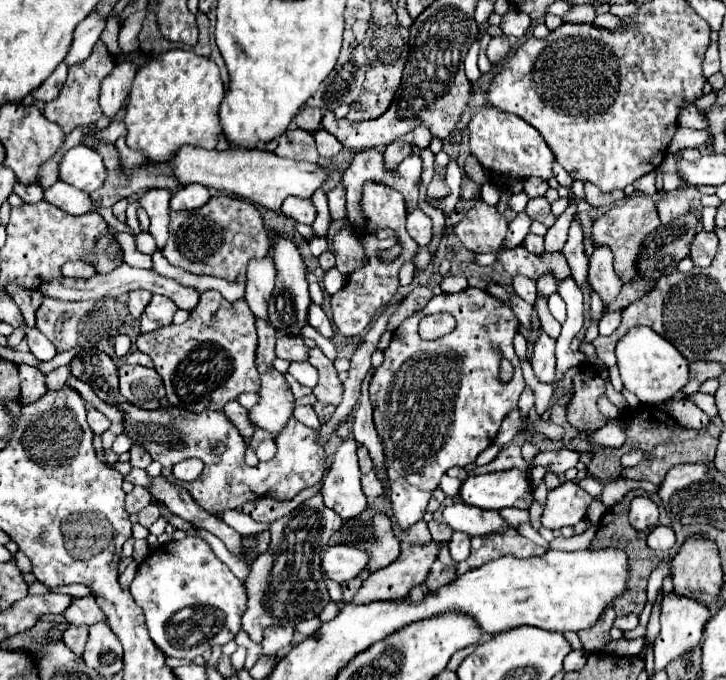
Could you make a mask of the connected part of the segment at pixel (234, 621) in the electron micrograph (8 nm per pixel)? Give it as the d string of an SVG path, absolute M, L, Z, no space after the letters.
M187 536L179 542L167 542L163 548L155 548L141 564L135 580L129 586L137 606L145 614L145 624L149 630L149 638L157 644L157 648L169 658L187 658L195 660L203 652L213 646L223 646L235 638L241 630L241 616L245 612L247 594L245 586L233 576L233 572L215 556L209 544L205 544L197 536Z

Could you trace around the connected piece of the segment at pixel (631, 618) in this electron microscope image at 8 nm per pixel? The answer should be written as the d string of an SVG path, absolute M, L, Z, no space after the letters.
M627 614L627 616L621 616L621 618L615 620L615 626L617 626L619 630L623 630L623 632L633 630L637 624L639 624L639 616L637 616L637 614Z

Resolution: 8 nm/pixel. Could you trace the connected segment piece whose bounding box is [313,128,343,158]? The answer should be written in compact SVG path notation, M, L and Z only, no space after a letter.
M323 128L315 130L313 136L315 136L315 140L317 140L317 150L319 150L319 154L321 154L323 158L331 158L331 156L335 156L335 154L343 148L343 146L339 144L339 140L335 140L335 136L331 136L329 132L325 132Z

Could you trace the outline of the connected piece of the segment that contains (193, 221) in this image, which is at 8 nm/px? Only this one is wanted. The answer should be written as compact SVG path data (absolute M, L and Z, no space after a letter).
M221 194L197 210L171 212L169 240L163 248L163 256L173 266L181 266L193 274L211 274L229 282L245 282L247 262L267 256L269 248L271 242L259 210L247 200Z

